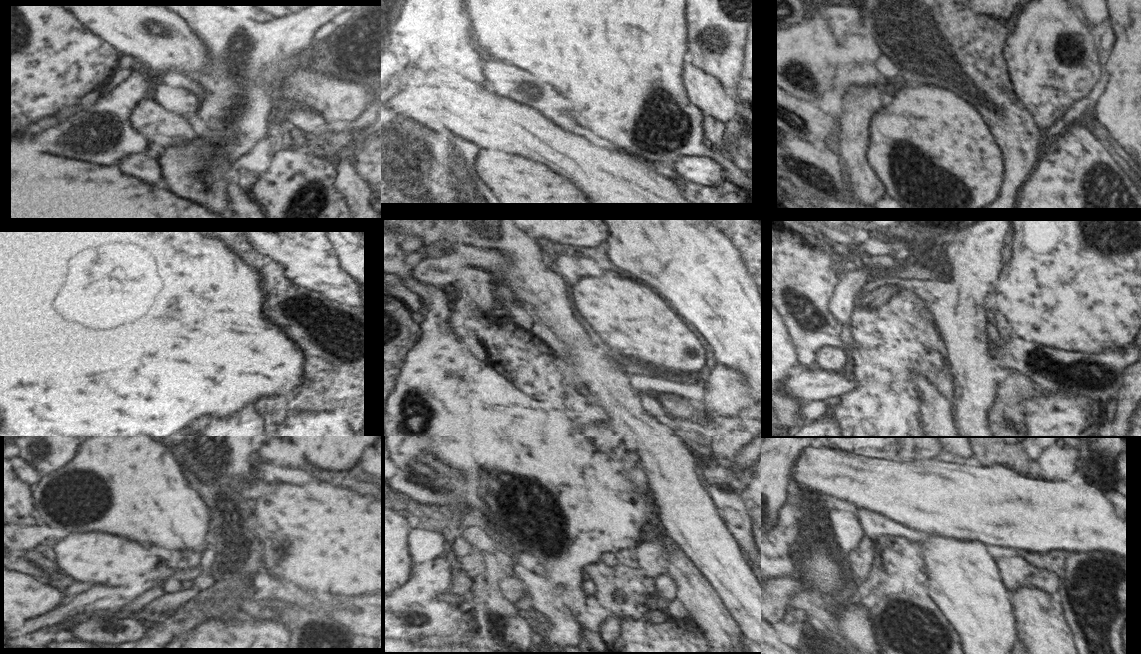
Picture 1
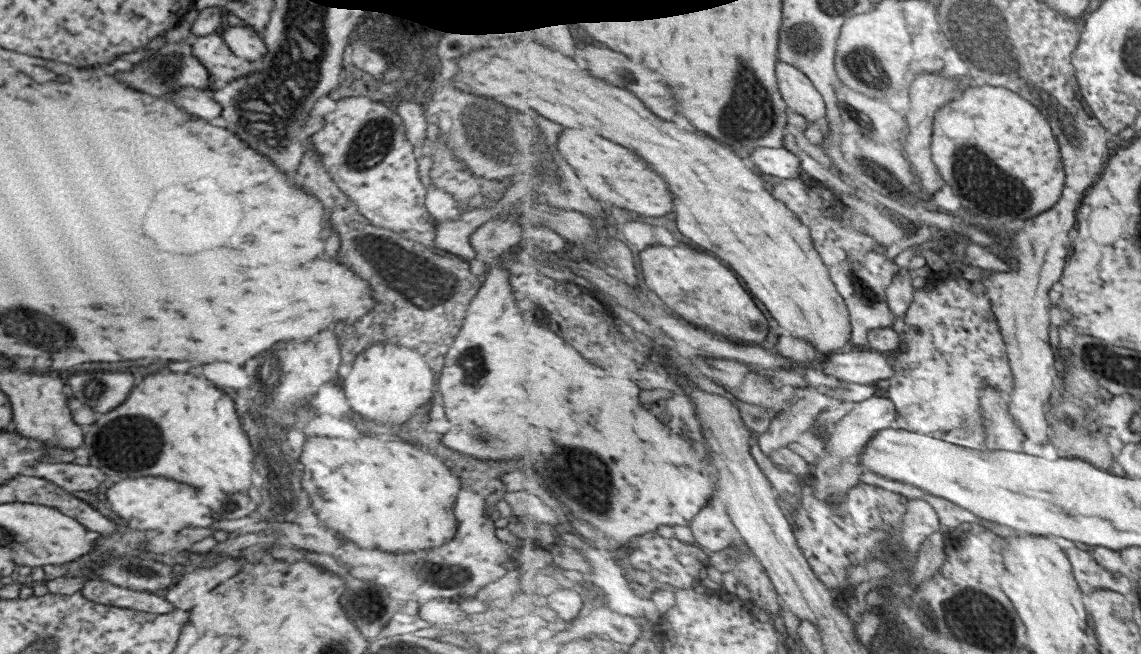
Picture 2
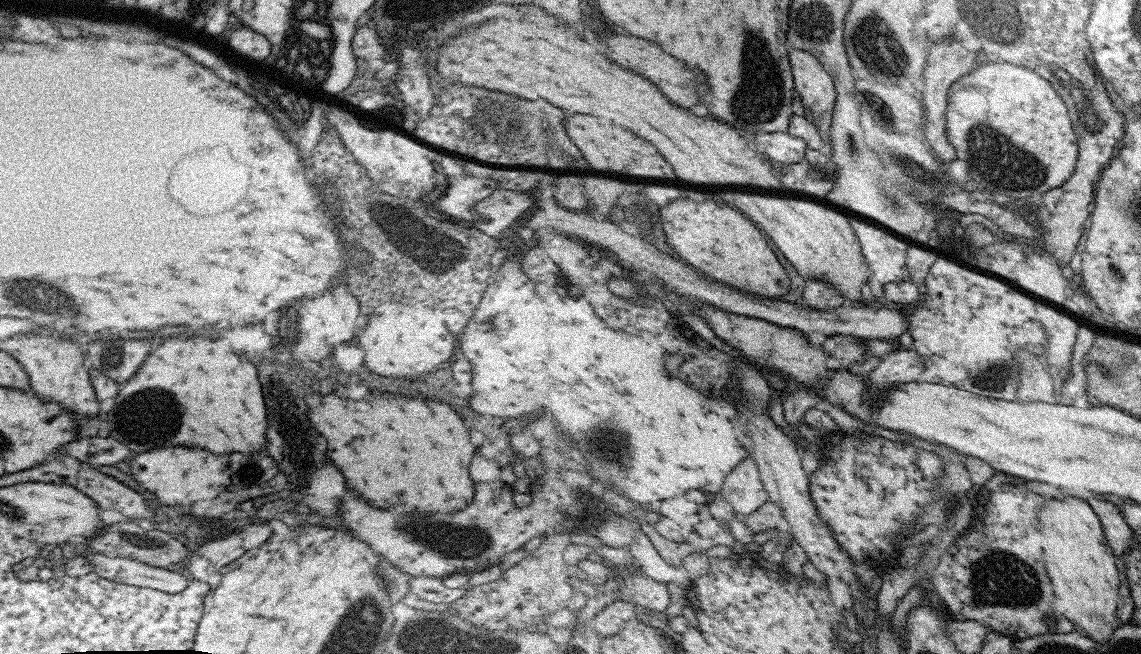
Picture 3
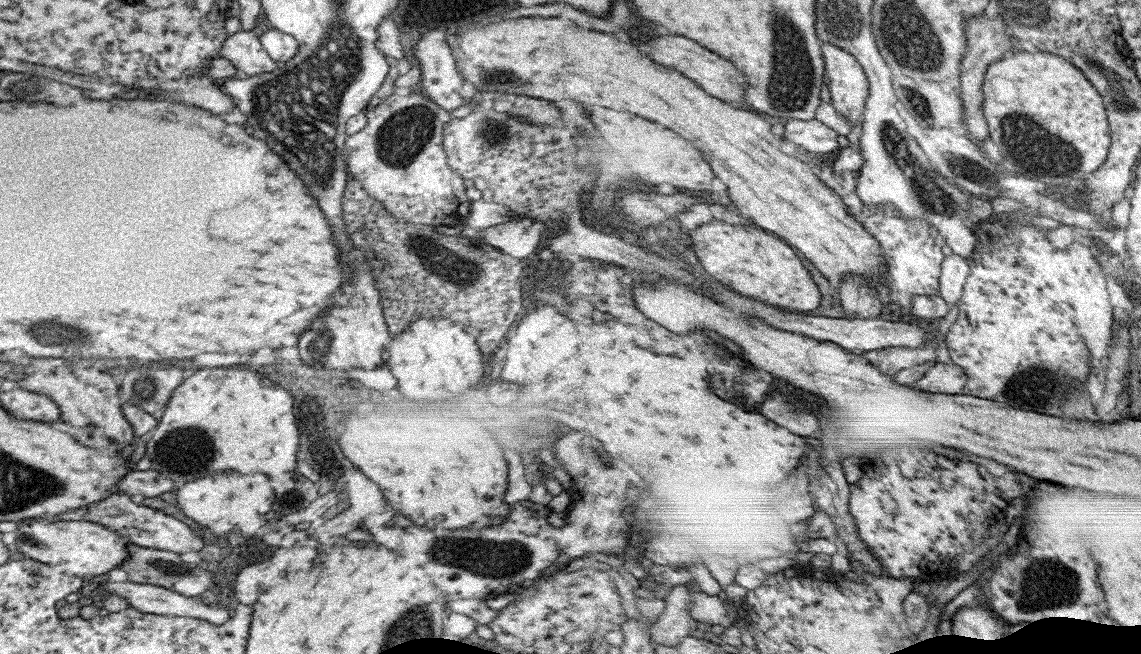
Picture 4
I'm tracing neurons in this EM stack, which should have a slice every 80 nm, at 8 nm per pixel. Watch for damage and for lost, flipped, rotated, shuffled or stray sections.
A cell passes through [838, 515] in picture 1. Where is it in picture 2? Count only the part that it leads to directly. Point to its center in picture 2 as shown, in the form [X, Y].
[922, 519]

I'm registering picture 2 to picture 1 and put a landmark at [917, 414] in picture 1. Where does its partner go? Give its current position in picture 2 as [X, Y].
[967, 399]

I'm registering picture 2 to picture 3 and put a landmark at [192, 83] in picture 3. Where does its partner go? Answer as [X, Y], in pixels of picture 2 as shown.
[173, 127]

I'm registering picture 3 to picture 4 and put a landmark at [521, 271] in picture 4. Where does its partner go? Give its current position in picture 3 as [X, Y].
[490, 249]

